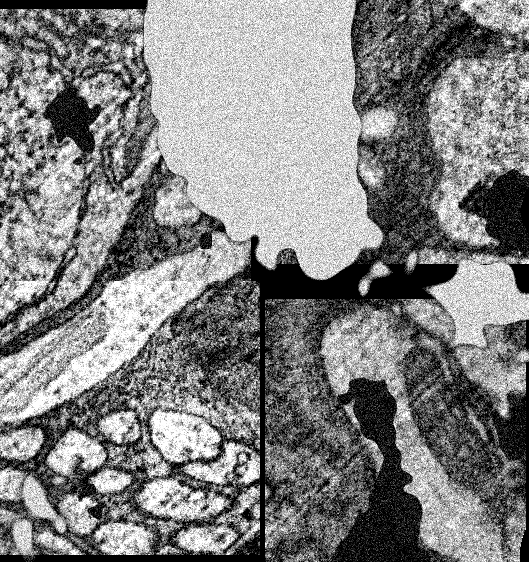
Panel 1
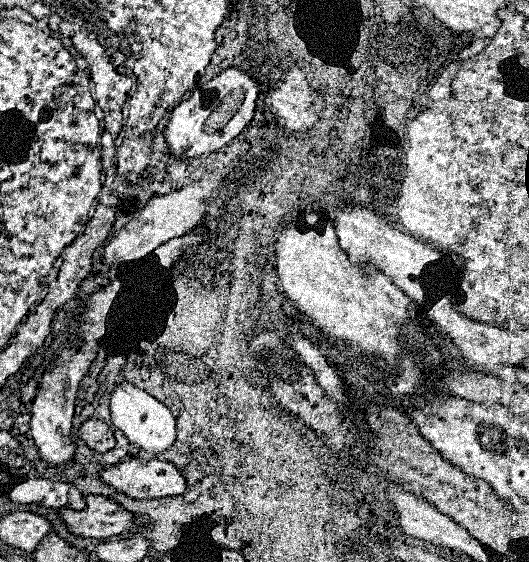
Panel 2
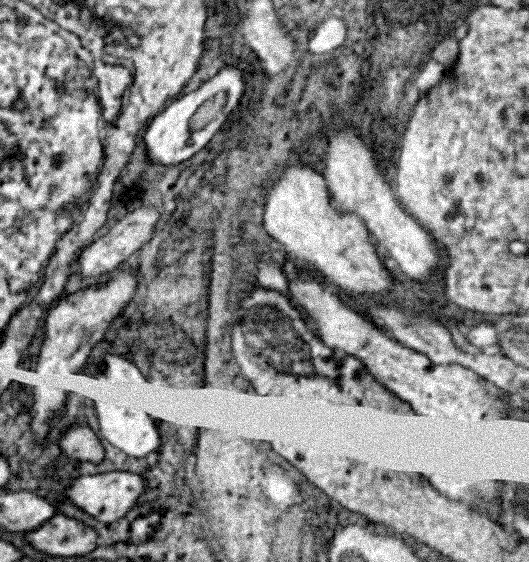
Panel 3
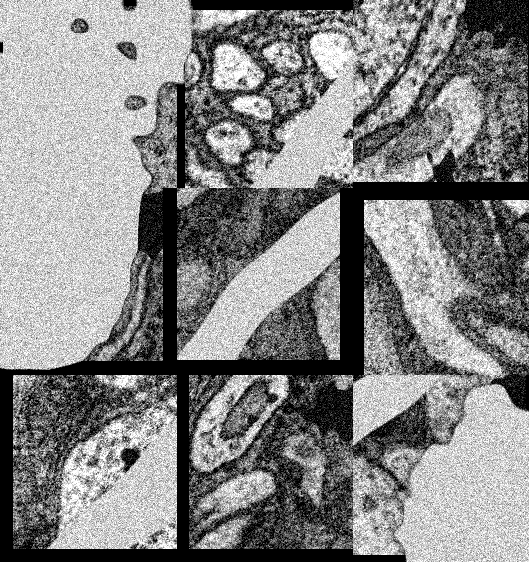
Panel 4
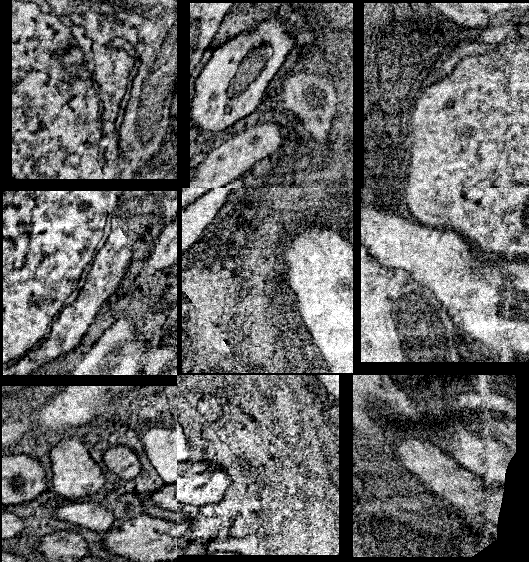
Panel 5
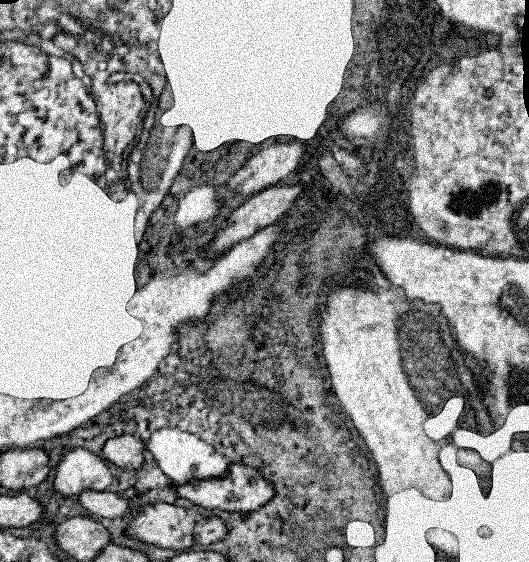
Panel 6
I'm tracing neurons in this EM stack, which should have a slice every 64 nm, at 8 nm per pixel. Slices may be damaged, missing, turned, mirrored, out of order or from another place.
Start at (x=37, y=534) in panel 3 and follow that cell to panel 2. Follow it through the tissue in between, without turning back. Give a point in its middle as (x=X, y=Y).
(x=102, y=518)

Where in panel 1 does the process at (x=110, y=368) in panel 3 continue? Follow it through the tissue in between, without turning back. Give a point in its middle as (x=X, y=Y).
(x=181, y=438)

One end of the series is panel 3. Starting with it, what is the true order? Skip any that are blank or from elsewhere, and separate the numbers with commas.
3, 2, 5, 4, 6, 1

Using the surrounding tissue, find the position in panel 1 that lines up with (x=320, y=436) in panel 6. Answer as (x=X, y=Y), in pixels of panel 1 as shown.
(x=310, y=437)

